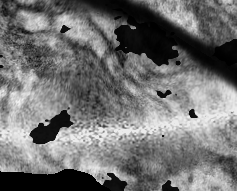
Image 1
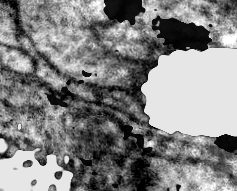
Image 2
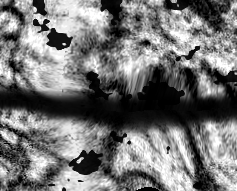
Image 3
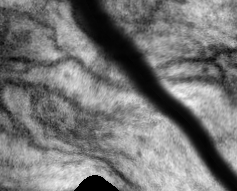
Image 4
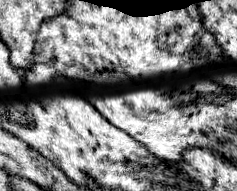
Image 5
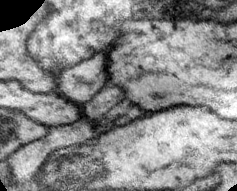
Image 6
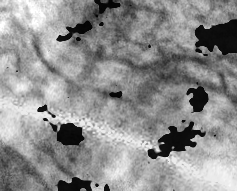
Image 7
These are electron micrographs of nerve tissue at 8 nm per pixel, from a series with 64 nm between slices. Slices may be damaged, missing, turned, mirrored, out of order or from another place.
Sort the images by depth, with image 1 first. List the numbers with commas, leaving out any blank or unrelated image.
1, 2, 3, 7, 4, 6, 5

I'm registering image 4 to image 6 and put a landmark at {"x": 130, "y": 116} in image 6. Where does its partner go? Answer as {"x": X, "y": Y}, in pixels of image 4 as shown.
{"x": 124, "y": 101}

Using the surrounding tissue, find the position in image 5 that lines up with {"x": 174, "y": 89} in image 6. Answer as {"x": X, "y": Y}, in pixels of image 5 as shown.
{"x": 129, "y": 119}

